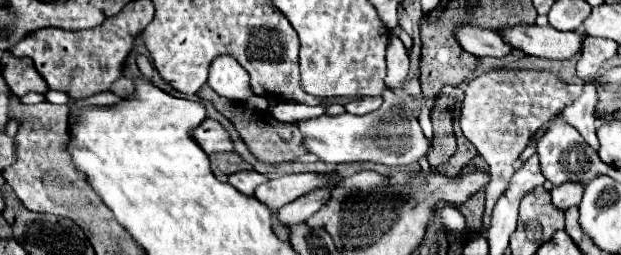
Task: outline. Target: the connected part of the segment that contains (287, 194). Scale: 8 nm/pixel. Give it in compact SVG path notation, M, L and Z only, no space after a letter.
M299 173L299 175L281 175L275 179L269 179L267 183L259 185L253 197L261 203L265 203L271 211L279 211L285 203L291 203L299 195L305 195L319 187L337 185L341 177L335 177L333 183L319 173Z

